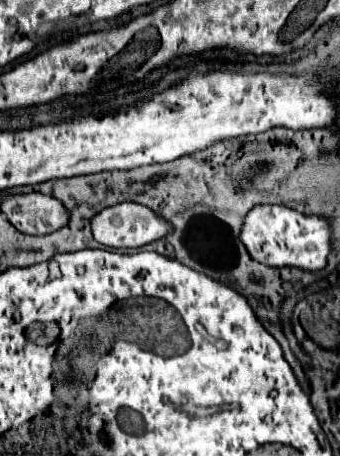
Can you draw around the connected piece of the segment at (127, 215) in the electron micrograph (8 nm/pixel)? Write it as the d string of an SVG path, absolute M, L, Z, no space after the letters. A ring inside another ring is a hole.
M120 203L120 205L104 209L102 213L98 213L92 219L92 233L94 233L94 239L106 247L114 247L114 249L118 249L118 247L142 247L150 241L166 237L166 233L170 233L170 225L164 219L160 219L156 213L150 213L150 209L144 205Z

